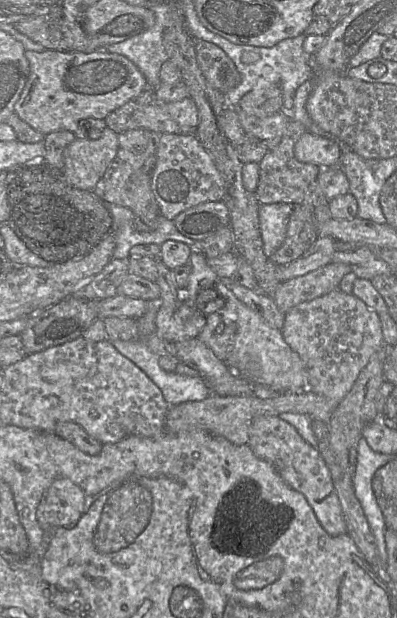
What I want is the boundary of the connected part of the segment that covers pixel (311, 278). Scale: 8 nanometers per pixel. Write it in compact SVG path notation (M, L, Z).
M329 263L303 276L282 281L272 298L278 310L285 314L294 306L339 289L342 278L351 272L344 263Z

